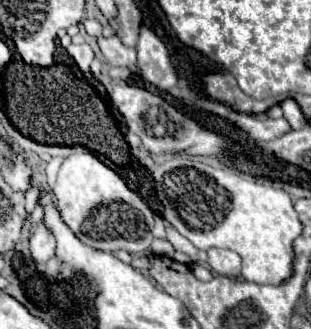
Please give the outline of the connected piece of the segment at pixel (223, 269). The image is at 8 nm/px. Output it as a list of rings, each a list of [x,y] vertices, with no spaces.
[[[210,248],[208,250],[208,266],[222,276],[238,278],[240,276],[240,258],[232,250],[224,248]]]

